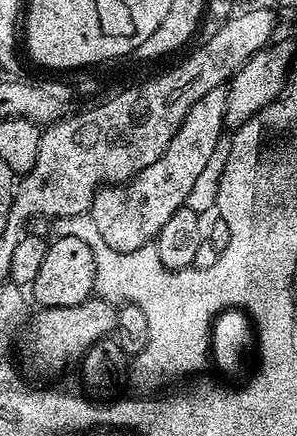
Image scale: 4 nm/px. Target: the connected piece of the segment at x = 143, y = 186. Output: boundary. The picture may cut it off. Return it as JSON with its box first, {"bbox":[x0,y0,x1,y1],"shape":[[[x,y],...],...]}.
{"bbox":[90,88,227,253],"shape":[[[227,88],[209,89],[201,101],[185,113],[181,127],[169,141],[169,149],[153,161],[141,173],[137,173],[128,183],[116,183],[100,187],[91,202],[90,214],[97,225],[97,233],[101,233],[105,245],[117,253],[133,253],[133,249],[141,249],[146,243],[154,243],[161,233],[165,221],[177,213],[188,202],[187,199],[195,191],[199,178],[207,171],[215,150],[219,147],[219,137],[225,129],[227,116]]]}

